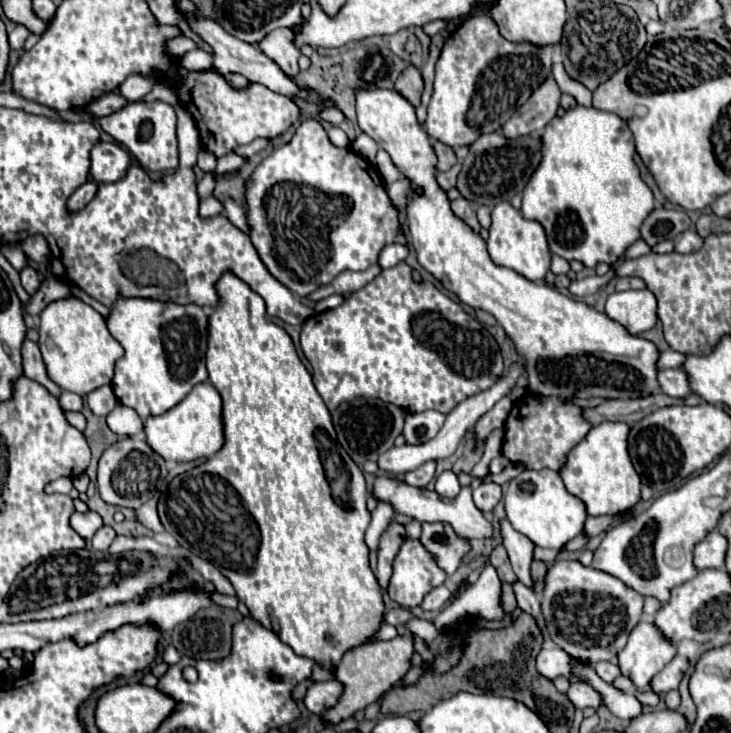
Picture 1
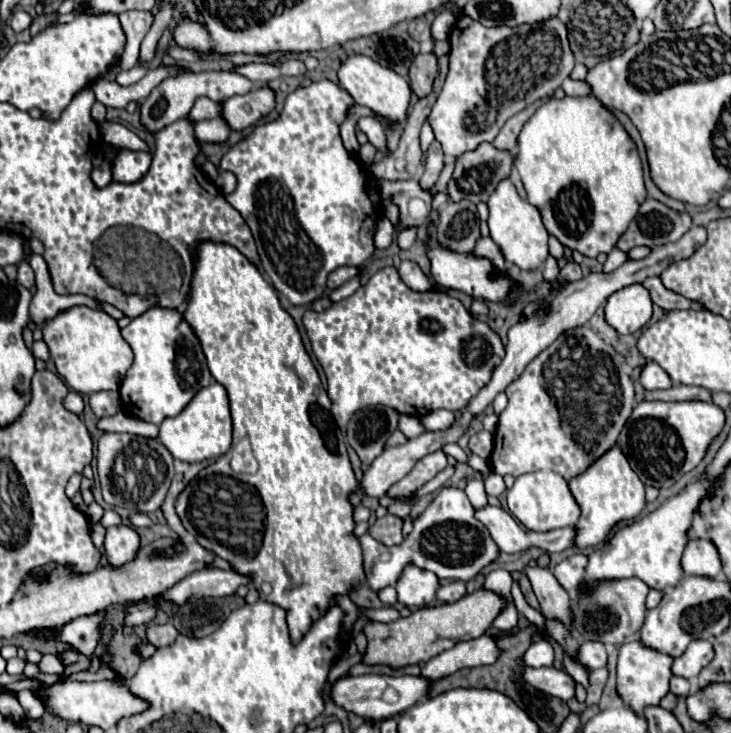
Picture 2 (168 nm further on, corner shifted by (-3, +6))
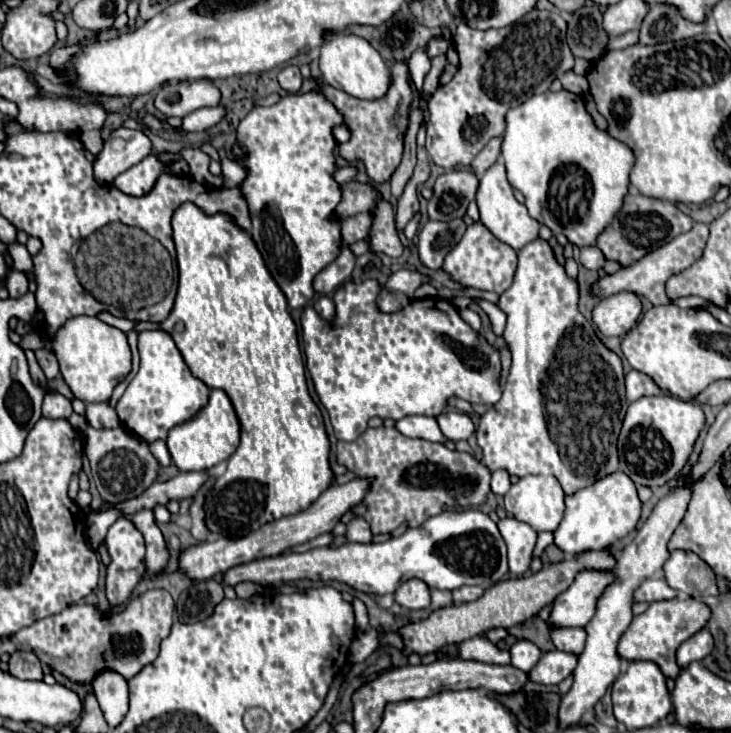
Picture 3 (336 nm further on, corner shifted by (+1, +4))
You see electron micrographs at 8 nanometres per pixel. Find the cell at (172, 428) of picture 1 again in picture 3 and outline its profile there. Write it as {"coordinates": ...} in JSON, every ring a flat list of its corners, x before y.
{"coordinates":[[220,389,210,393,208,405,190,421,176,425,166,439,172,461,180,471,204,471,222,461,228,461,240,443,240,421,228,395]]}

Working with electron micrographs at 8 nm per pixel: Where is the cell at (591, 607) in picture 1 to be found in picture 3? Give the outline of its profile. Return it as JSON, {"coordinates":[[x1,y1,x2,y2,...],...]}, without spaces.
{"coordinates":[[650,577,634,591,634,601,646,601,646,603,674,597,678,597,678,591,668,587,668,583,662,577]]}

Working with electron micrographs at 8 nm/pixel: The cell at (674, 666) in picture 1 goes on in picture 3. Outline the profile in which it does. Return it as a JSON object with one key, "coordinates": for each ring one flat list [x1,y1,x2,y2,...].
{"coordinates":[[704,627,704,631,698,631,696,635,692,635,688,641,684,641,678,651,676,651,676,659,680,667,686,667,690,661,702,661,706,655,710,655,714,647,712,635,710,631]]}

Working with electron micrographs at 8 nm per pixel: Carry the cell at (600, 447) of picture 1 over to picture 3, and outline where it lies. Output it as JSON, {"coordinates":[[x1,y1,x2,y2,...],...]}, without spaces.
{"coordinates":[[616,471,594,485,580,489,566,497,566,511,560,525,554,531,554,543,570,555,584,553,588,549,604,549,636,529,640,519,640,499,636,487,628,475]]}

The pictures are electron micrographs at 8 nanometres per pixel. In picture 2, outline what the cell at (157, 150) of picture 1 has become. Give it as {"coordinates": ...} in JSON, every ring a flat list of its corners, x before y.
{"coordinates":[[208,71,208,73,184,73,178,77,168,77,164,79,158,87,152,89,152,93,140,103,140,123,144,125,144,129,152,135,156,135,160,129,164,129,166,125,182,119,184,115,190,113,196,97,206,95,210,99,214,99,216,103,226,101,232,95,242,95,254,89,254,83,238,73,232,71]]}

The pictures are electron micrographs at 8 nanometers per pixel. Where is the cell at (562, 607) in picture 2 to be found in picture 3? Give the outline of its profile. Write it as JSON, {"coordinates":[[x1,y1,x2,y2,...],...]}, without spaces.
{"coordinates":[[568,627,568,629,552,629,550,633,554,645,558,651,564,653,572,653,572,655,580,655,580,651,584,649,584,641,586,641,586,631,580,627]]}

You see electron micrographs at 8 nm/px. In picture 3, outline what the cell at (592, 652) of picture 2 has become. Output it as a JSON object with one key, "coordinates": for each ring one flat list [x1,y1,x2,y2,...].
{"coordinates":[[548,651,542,653,540,661,532,671,528,671,528,681,540,683,540,685,558,685,562,679,572,675,576,669,578,657,568,655,564,651]]}

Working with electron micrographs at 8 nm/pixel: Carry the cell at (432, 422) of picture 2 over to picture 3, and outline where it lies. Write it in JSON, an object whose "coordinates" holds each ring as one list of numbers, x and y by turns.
{"coordinates":[[446,411,442,415,436,417,438,419,438,425,442,429,442,433,452,439,452,441,460,441,460,439,468,439,472,433,474,433,474,423,470,419,470,415,466,413,460,413,460,411]]}

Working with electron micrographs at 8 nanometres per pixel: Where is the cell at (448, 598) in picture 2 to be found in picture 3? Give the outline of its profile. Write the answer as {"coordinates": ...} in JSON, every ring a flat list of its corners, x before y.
{"coordinates":[[460,587,460,589,452,591,452,595,454,595,454,603,460,605,460,603,468,603,468,601,474,601,480,595,484,595,484,587]]}

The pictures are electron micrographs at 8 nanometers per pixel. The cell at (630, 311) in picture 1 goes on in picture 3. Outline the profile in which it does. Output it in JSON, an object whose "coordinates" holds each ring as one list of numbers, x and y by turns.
{"coordinates":[[622,291,612,297,604,297,594,309,592,309,592,321,600,329,602,335,626,335,638,321,642,313,640,299,630,293]]}

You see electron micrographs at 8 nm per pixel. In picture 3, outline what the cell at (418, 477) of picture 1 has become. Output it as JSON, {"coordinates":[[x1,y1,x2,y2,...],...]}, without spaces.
{"coordinates":[[376,427,376,429,366,429,360,439,346,443,338,441,336,445,336,461,344,465,348,471,352,471,360,479,372,479,362,505,366,507,364,519,368,525,372,523,372,533,390,533,402,523,408,527,420,527,424,519,442,513,444,509,468,509,468,507,478,507,488,501,490,495,490,471,480,463,470,453,460,453,454,449,448,449,444,443,432,443,424,439,410,439,398,433,394,427]]}

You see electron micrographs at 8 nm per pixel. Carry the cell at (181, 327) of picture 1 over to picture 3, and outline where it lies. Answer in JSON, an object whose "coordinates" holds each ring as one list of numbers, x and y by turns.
{"coordinates":[[142,331,138,335,138,353,140,353,140,369,134,379,128,383,126,393,116,405,116,413,120,423,144,439,146,443,154,443,158,439,166,439,168,431,176,425,182,425,198,415,200,409,206,407,210,389,192,375,172,337,164,331]]}

